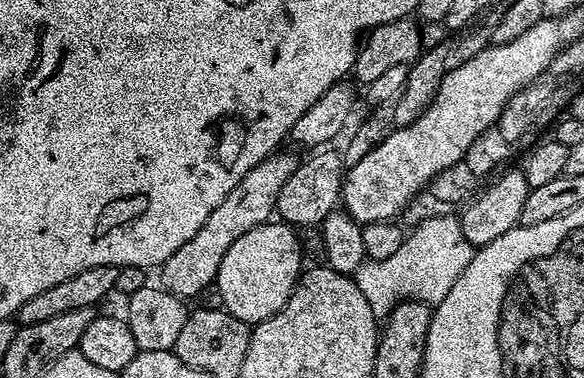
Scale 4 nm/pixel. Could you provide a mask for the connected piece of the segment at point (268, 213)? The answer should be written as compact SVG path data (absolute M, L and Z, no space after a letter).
M276 151L253 166L253 170L249 170L249 174L245 174L245 178L241 178L241 182L237 182L229 194L225 194L225 202L221 202L221 206L217 206L217 210L205 218L205 226L201 226L201 230L197 230L197 234L193 234L193 238L181 246L181 250L173 250L173 254L169 254L167 261L161 265L162 287L175 296L190 298L214 285L221 258L225 258L229 246L233 246L241 234L249 234L249 230L268 223L276 215L277 194L281 194L281 186L289 182L289 174L293 174L301 163L300 157L283 151Z

